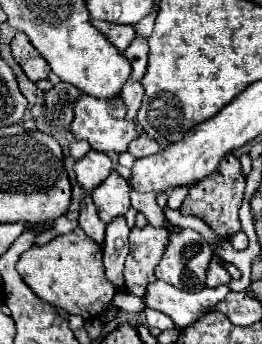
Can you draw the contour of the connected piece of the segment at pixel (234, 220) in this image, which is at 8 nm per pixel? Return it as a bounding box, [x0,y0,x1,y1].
[180,154,246,238]

